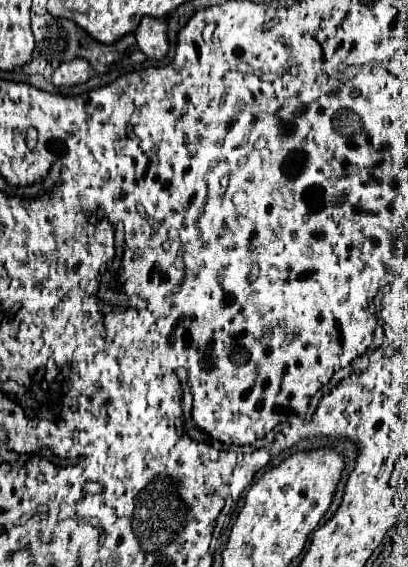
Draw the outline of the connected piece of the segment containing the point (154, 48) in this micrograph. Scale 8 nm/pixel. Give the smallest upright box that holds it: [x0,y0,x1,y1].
[135,16,169,60]

